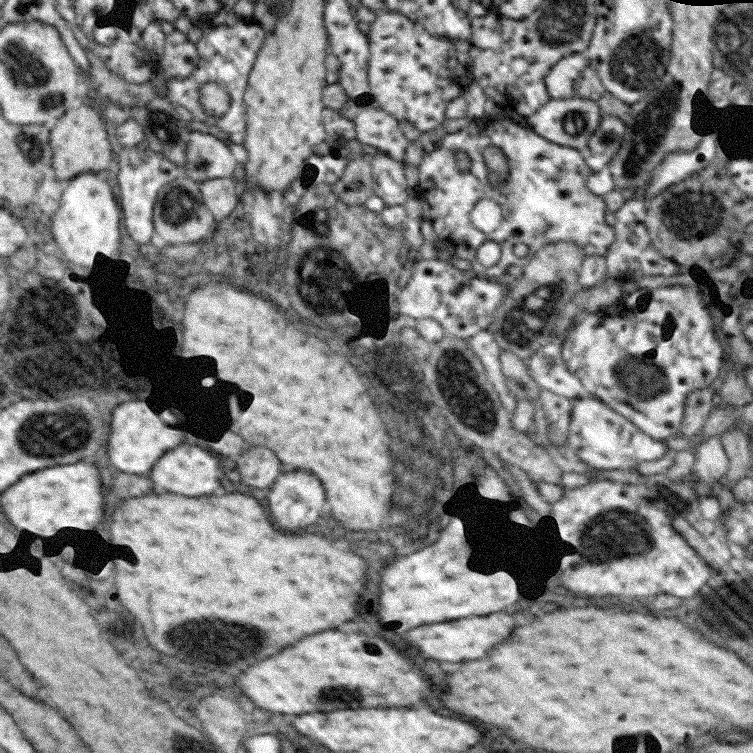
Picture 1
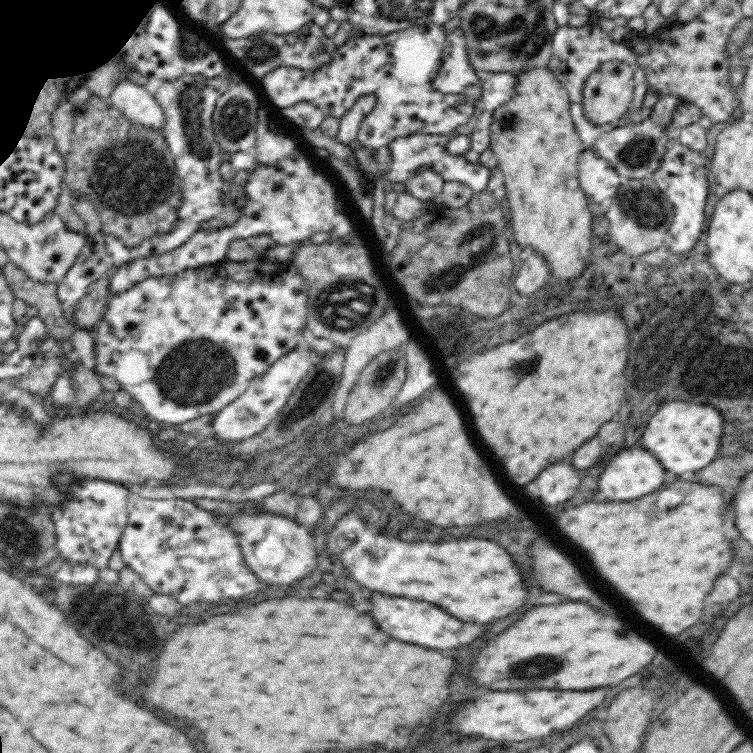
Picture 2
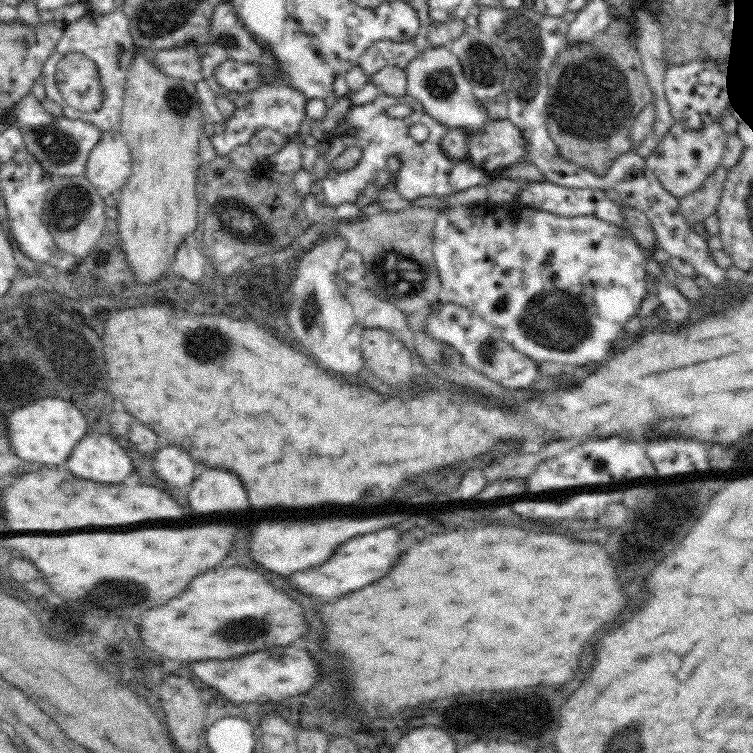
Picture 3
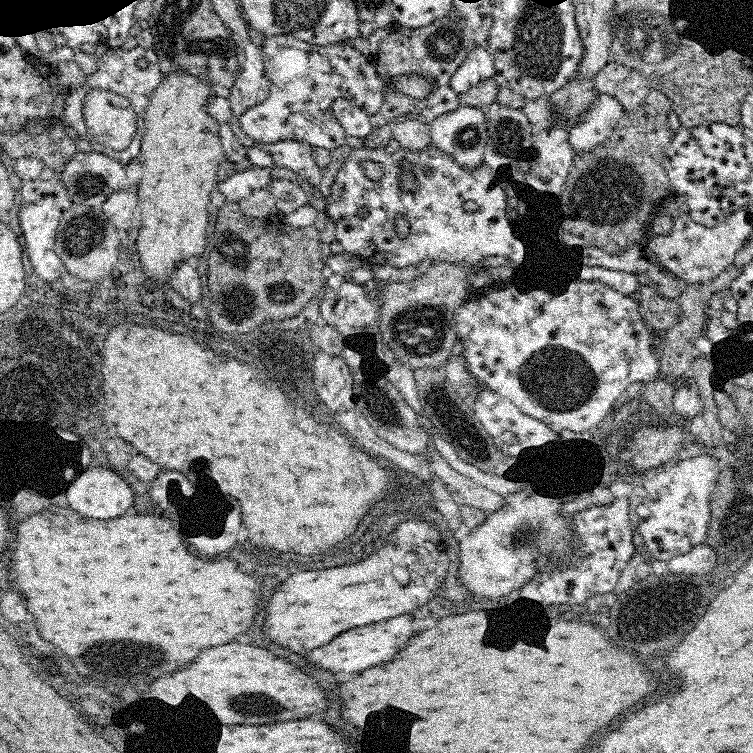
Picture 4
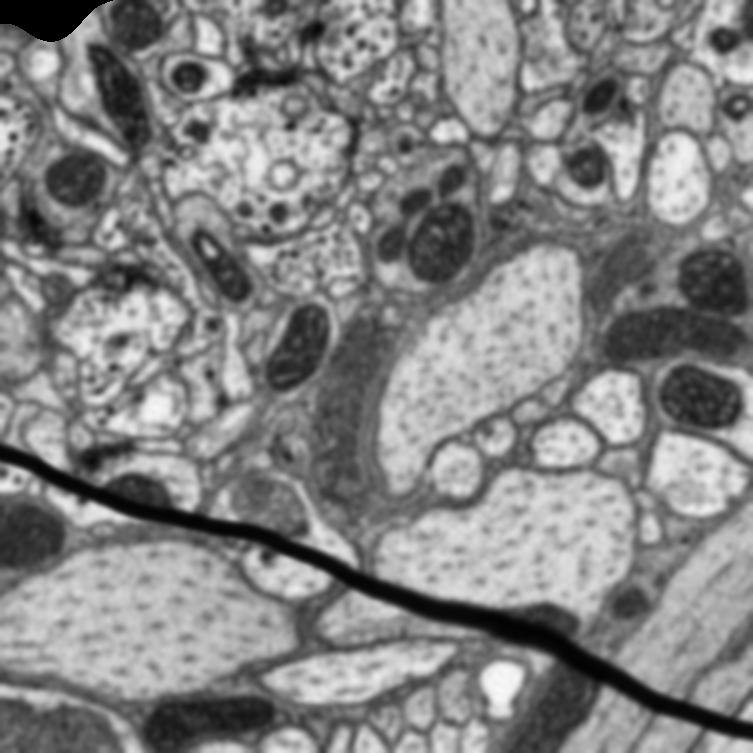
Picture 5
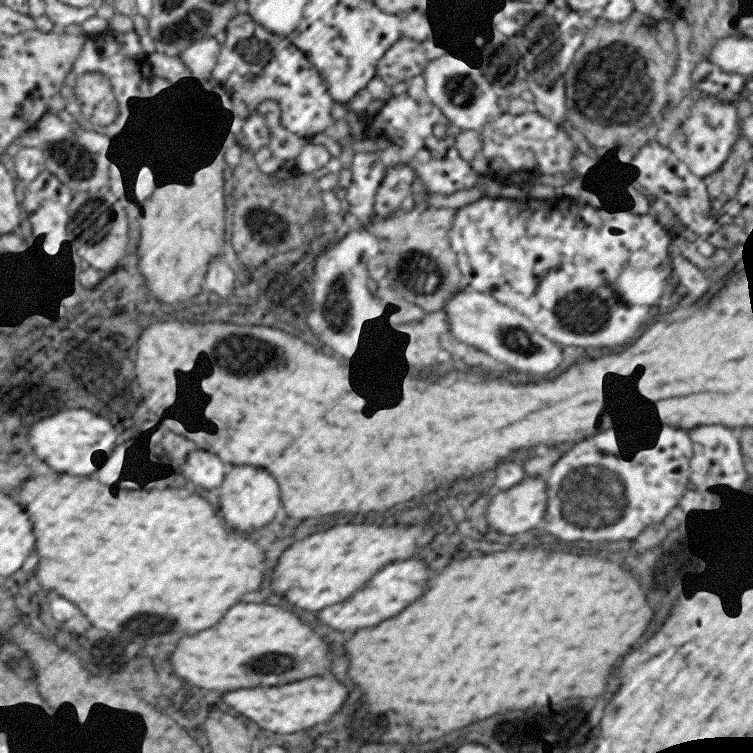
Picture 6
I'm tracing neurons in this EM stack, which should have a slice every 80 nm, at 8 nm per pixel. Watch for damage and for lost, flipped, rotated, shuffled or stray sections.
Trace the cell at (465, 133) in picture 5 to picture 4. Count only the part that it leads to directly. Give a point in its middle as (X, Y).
(237, 187)

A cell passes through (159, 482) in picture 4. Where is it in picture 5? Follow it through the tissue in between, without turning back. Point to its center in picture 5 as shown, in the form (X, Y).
(496, 438)

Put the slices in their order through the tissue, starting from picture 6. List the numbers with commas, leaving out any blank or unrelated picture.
6, 3, 2, 4, 1, 5

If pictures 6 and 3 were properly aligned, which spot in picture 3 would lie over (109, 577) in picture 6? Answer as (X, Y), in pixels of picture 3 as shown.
(69, 546)

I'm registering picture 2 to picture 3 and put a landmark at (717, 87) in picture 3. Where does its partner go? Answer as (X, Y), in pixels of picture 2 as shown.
(0, 177)

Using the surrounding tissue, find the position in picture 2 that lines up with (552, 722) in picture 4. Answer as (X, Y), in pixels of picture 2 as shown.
(221, 715)

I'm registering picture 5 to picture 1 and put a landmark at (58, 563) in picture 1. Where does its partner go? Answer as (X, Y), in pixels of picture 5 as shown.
(698, 537)

